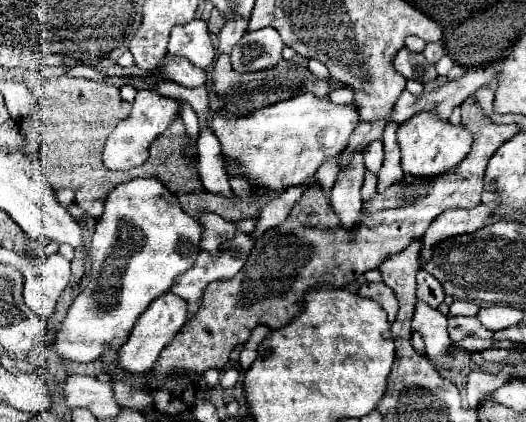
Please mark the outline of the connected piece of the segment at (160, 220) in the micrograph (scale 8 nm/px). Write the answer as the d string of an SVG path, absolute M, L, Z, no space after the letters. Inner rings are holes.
M134 178L134 180L130 180L130 182L118 184L118 186L106 196L104 212L102 212L102 216L98 218L98 222L96 222L96 232L94 232L94 236L92 236L92 248L90 248L90 258L92 258L92 274L90 274L90 278L92 278L92 280L90 280L90 284L80 292L80 296L72 302L66 320L62 322L62 330L60 330L60 334L56 336L56 340L54 340L54 344L52 344L52 352L56 352L58 356L62 356L64 360L70 360L70 362L94 362L94 360L98 360L98 358L104 354L104 346L106 346L106 344L110 344L112 348L120 348L120 346L126 342L126 338L130 336L130 330L132 330L132 326L136 324L138 316L140 316L158 296L162 296L164 292L170 290L170 286L172 286L172 282L174 282L176 276L180 276L182 272L186 272L186 270L194 264L194 256L198 256L198 250L200 250L200 248L198 248L200 238L202 238L202 228L200 228L200 224L198 224L194 218L190 218L188 214L182 212L180 200L178 200L174 194L170 194L170 192L166 190L166 186L160 184L156 178Z

